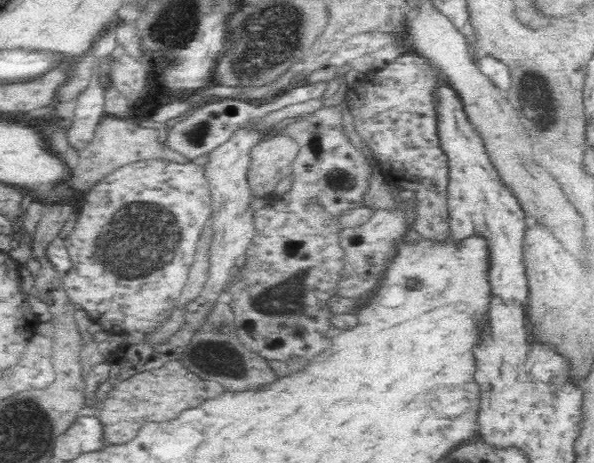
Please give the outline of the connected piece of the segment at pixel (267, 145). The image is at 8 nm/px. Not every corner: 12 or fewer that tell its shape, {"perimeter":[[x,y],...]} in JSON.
{"perimeter":[[288,132],[251,150],[250,193],[264,195],[292,172],[301,144]]}

